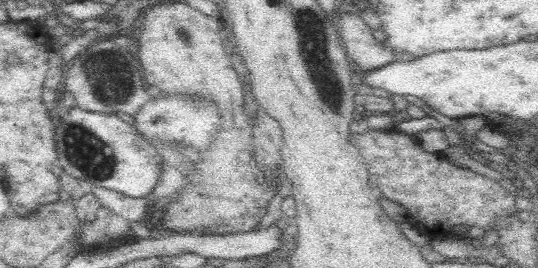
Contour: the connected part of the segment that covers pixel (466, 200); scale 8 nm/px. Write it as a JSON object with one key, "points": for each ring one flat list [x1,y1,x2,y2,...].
{"points":[[372,130,364,134,353,134,351,143,358,149,361,158,369,168,369,182,380,195,394,200,406,209,406,220,430,239,442,239,452,236,452,230,458,226,496,229,498,216,515,216,519,211,516,197,511,195,502,184,494,179,480,175,472,169,454,165,443,151,428,152,416,142,413,135,398,130]]}

